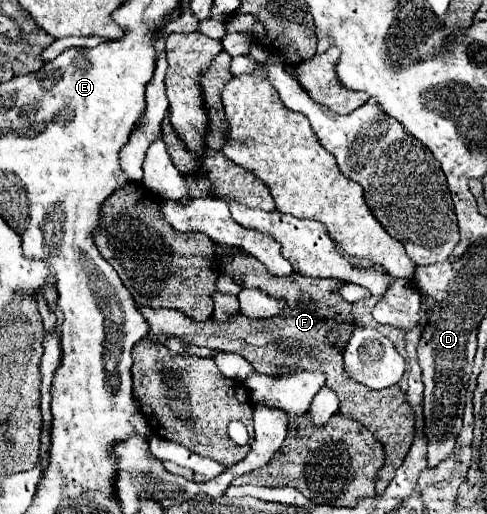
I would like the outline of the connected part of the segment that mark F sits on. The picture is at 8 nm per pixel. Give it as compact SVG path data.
M216 245L214 255L218 259L220 271L232 277L244 289L262 289L274 299L282 299L286 307L270 319L250 321L242 315L230 319L228 323L214 323L214 319L206 323L194 323L186 319L180 311L174 309L150 309L140 307L138 311L148 323L148 341L164 345L166 339L178 337L190 345L202 345L224 353L238 353L244 357L258 373L278 375L280 371L322 371L326 375L326 387L332 389L340 397L340 415L346 415L360 425L364 425L372 435L384 445L386 463L376 477L376 493L382 493L398 465L402 465L412 441L414 441L414 409L406 401L404 391L398 385L392 385L384 391L372 391L366 385L356 383L344 371L342 351L336 343L328 341L328 333L338 329L342 323L352 323L352 305L338 295L338 289L344 281L338 279L312 279L292 273L288 277L276 277L266 271L266 267L256 261L252 255L242 249L226 249Z

